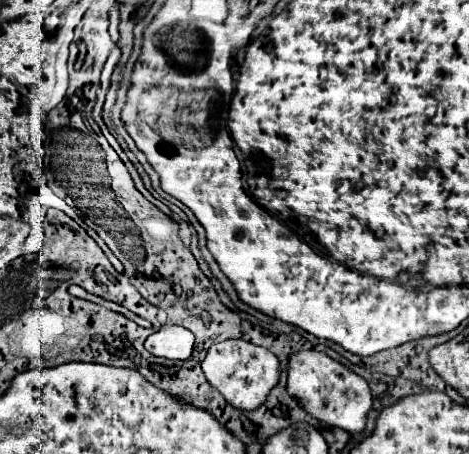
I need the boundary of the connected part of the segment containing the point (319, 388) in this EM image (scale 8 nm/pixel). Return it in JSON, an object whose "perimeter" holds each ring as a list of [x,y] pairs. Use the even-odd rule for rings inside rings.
{"perimeter":[[[299,351],[289,357],[287,371],[287,391],[293,395],[299,405],[313,417],[321,419],[327,425],[339,427],[347,433],[361,433],[365,429],[367,413],[373,407],[373,395],[363,377],[349,371],[345,365],[333,361],[319,351]]]}

